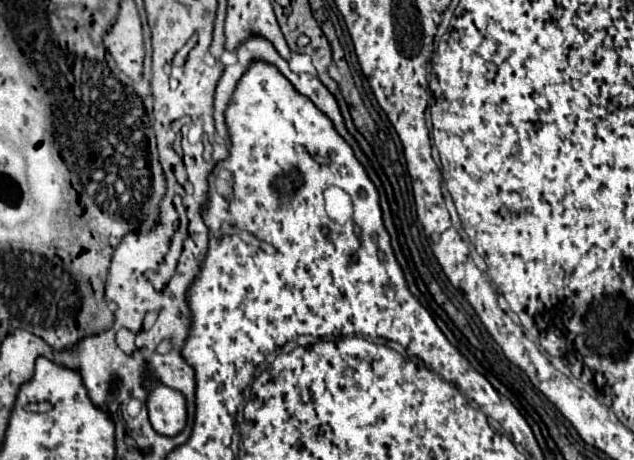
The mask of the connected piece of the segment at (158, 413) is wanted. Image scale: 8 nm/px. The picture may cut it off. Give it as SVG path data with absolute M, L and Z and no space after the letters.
M147 377L147 408L152 427L165 437L179 435L187 425L187 401L183 393L159 385Z

